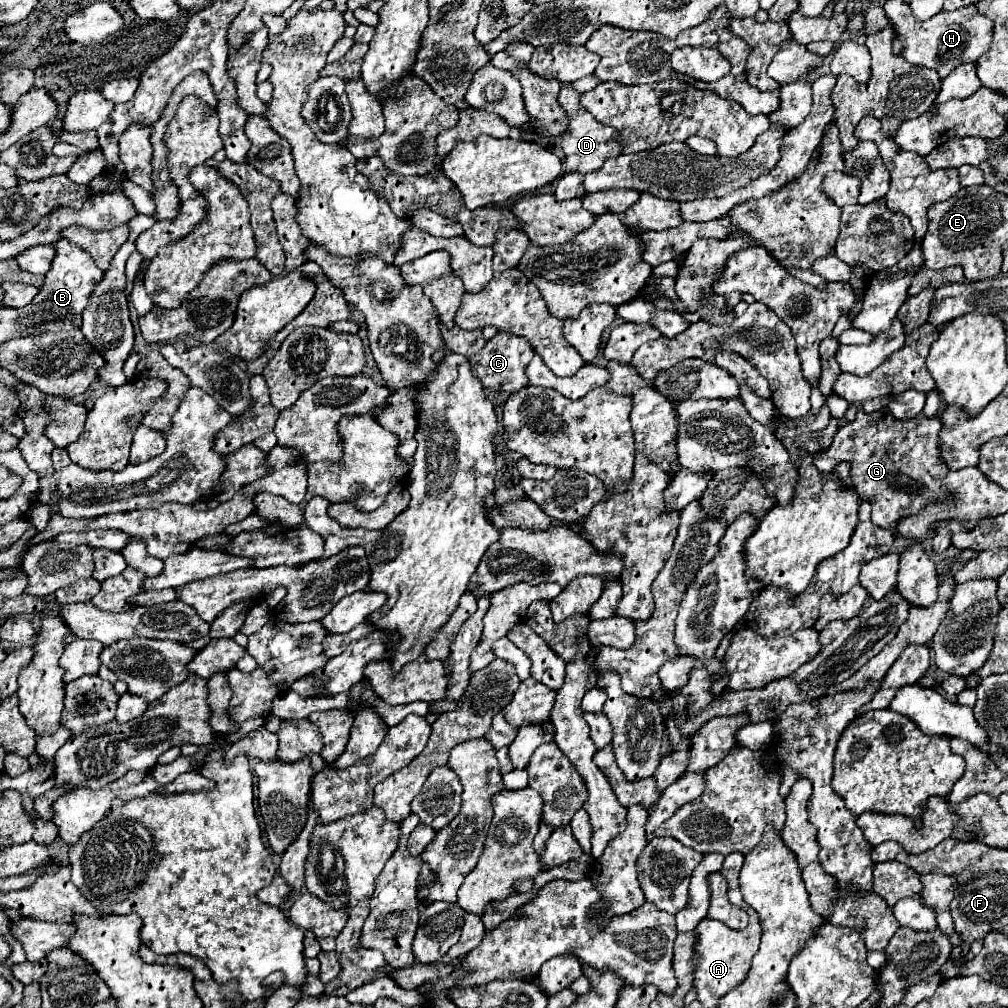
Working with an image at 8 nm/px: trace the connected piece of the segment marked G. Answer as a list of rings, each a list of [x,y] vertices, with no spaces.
[[[887,408],[873,414],[857,410],[855,420],[839,428],[833,444],[825,452],[817,452],[813,464],[819,472],[829,472],[839,460],[851,462],[857,494],[873,504],[871,520],[879,528],[897,534],[897,522],[905,518],[905,514],[919,514],[925,506],[945,498],[943,480],[949,466],[939,458],[939,432],[939,416],[927,418],[921,412],[915,418],[899,420]]]

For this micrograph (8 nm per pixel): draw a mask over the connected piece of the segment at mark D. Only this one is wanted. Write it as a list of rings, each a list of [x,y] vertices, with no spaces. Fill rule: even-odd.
[[[563,84],[561,92],[557,96],[561,108],[567,114],[567,130],[559,136],[553,136],[555,146],[561,148],[563,154],[565,154],[565,172],[559,176],[557,188],[555,188],[555,198],[557,200],[583,198],[585,190],[581,190],[581,174],[597,170],[607,158],[621,154],[621,146],[619,146],[619,140],[617,140],[617,130],[611,128],[611,126],[601,124],[599,120],[593,118],[593,114],[583,110],[581,104],[579,104],[579,96],[581,94],[575,92],[569,84]]]

